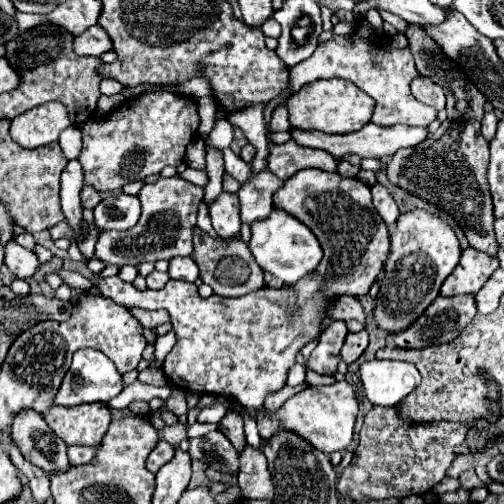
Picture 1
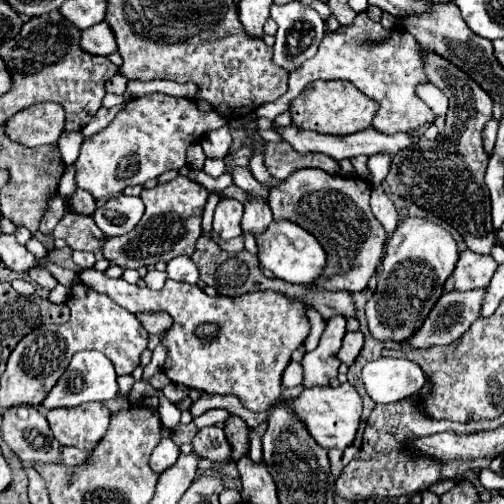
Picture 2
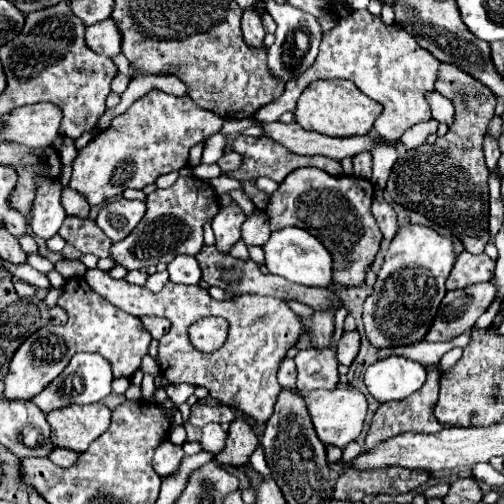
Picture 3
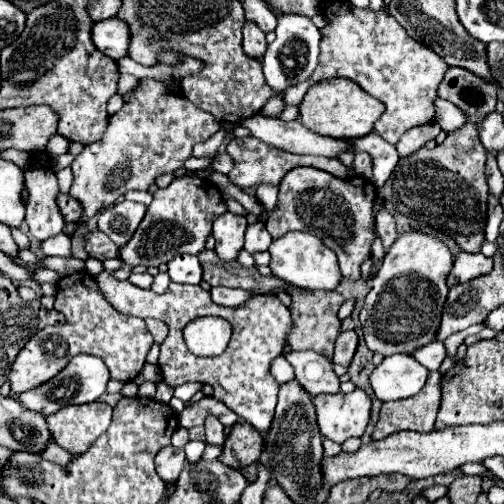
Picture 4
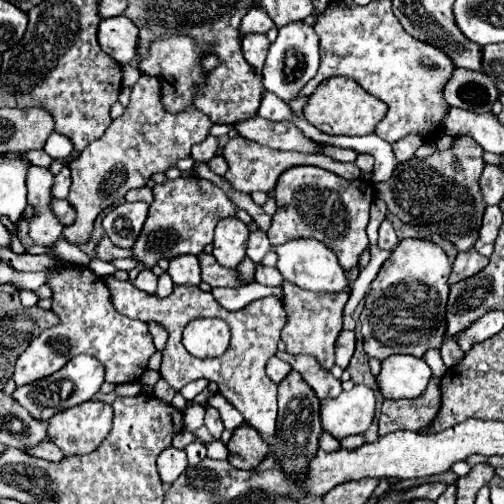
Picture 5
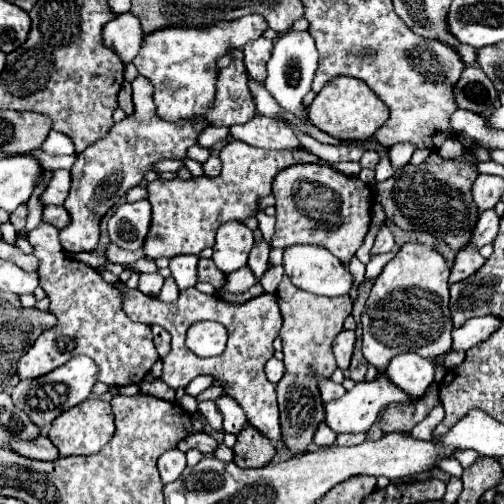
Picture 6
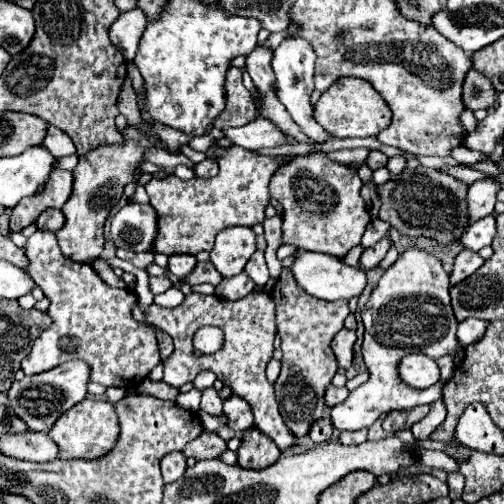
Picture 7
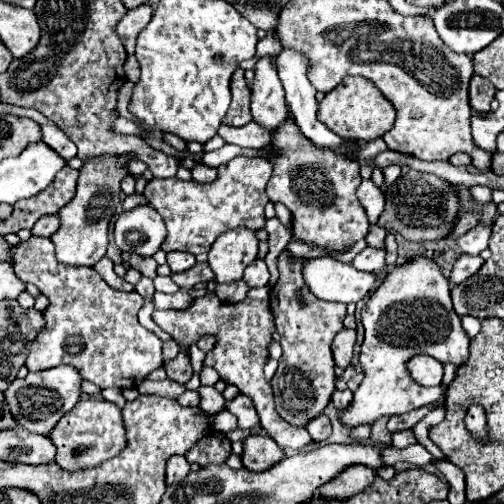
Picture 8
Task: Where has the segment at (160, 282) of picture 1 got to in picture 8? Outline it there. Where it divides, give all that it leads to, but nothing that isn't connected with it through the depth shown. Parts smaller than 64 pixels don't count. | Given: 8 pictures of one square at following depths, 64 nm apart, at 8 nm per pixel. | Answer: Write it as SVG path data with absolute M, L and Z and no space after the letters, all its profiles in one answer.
M180 290L176 294L165 294L162 292L155 292L152 302L154 302L154 308L156 309L173 309L184 310L186 306L189 306L194 299L188 292Z

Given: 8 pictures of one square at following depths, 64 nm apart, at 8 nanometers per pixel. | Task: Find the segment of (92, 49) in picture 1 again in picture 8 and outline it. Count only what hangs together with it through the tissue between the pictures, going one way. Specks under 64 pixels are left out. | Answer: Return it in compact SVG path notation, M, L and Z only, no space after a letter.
M142 4L140 8L128 10L124 14L124 18L118 22L118 34L124 40L124 48L128 54L134 52L136 46L136 36L140 34L140 30L150 22L154 14L154 8L150 4Z

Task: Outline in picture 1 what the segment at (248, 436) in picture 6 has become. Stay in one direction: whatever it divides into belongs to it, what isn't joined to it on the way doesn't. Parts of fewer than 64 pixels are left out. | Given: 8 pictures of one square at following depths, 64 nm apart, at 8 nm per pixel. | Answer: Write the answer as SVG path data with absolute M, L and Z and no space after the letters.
M228 410L228 414L224 416L224 420L220 422L218 430L224 432L224 436L232 442L232 446L236 448L238 454L242 454L242 450L246 448L246 438L244 438L244 420L238 412Z

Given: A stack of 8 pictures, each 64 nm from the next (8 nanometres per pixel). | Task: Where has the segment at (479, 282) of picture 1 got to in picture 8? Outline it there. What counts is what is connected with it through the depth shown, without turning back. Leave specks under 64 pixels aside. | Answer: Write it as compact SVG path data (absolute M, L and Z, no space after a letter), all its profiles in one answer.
M460 256L460 258L456 260L456 264L454 264L450 282L452 282L452 284L464 282L464 280L470 278L472 274L476 274L482 264L484 264L484 260L482 260L480 256Z

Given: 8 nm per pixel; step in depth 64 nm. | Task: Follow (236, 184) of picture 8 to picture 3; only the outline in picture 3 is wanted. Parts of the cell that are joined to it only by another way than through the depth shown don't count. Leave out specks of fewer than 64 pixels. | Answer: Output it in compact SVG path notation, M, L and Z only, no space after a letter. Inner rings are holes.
M240 134L240 136L234 138L232 150L242 156L242 164L234 172L228 172L228 176L234 178L234 180L240 180L240 182L242 180L252 180L254 182L256 178L266 176L266 178L272 178L274 182L280 184L292 170L302 168L302 166L314 166L314 168L320 168L320 170L324 170L332 176L342 176L344 174L338 160L332 160L332 158L326 158L326 156L298 156L298 154L288 152L286 148L282 148L274 140L268 140L268 138L254 138L254 136L242 136ZM180 176L170 188L158 188L156 192L148 194L146 206L148 210L134 232L120 244L112 244L110 250L116 264L124 266L126 270L140 270L156 266L158 262L168 264L178 254L196 256L204 246L204 224L220 212L220 202L214 188L196 176Z

